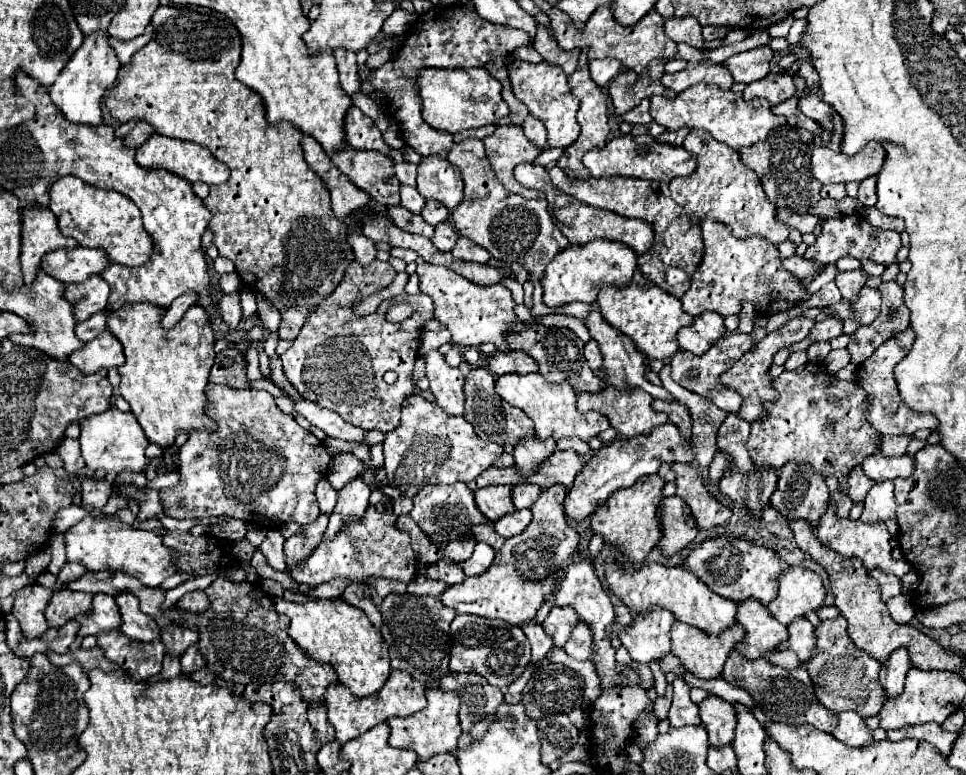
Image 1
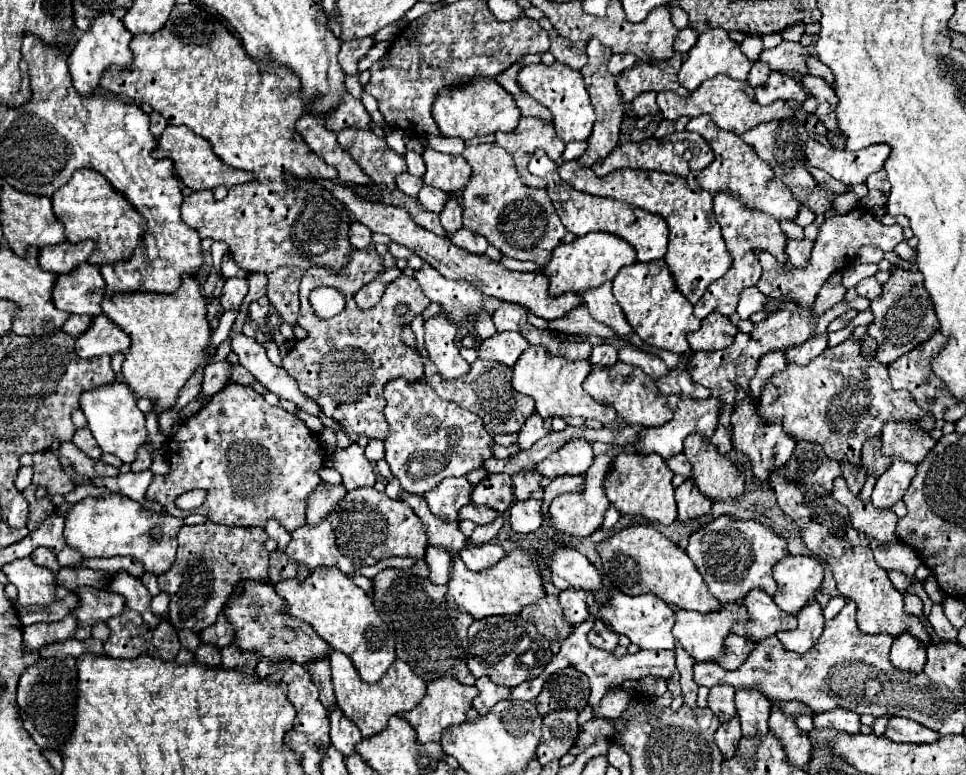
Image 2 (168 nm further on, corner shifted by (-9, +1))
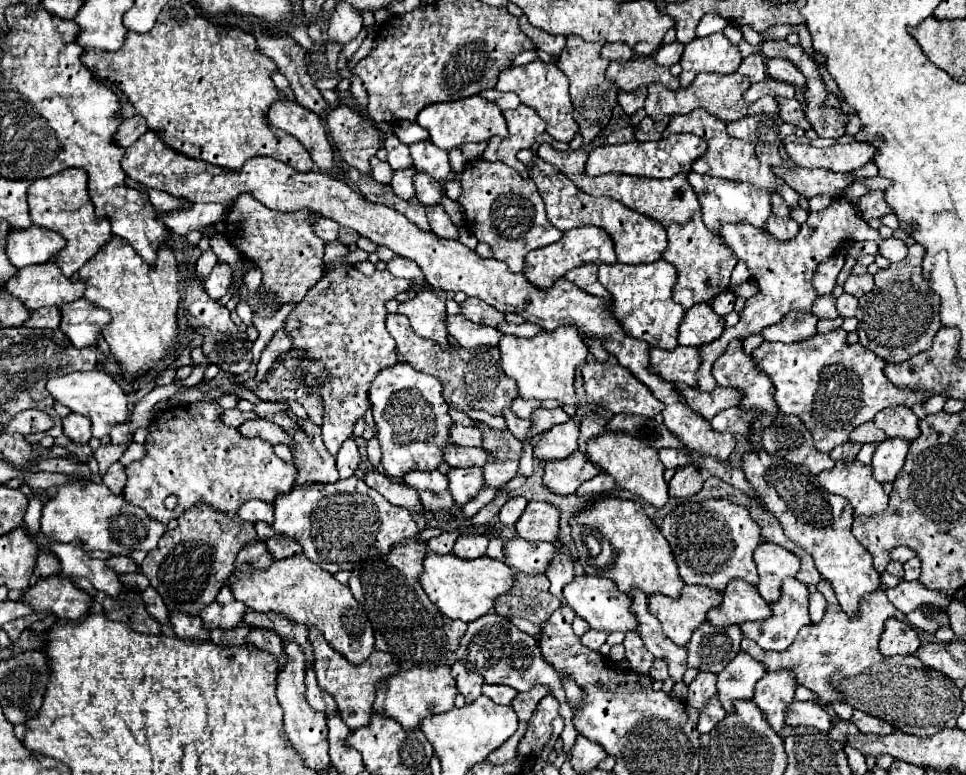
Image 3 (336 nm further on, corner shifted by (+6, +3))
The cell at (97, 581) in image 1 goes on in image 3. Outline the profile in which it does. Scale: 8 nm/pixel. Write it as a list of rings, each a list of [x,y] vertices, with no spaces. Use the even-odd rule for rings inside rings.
[[[41,552],[37,556],[37,564],[33,568],[33,574],[31,574],[31,586],[37,584],[41,578],[47,578],[47,576],[53,576],[59,572],[59,564],[57,564],[57,558],[51,554],[51,552]]]

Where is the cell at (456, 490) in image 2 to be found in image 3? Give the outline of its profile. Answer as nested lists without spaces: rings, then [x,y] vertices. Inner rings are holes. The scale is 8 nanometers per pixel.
[[[433,470],[433,472],[407,472],[403,476],[405,484],[417,488],[417,490],[433,490],[433,492],[443,492],[447,490],[447,476]]]

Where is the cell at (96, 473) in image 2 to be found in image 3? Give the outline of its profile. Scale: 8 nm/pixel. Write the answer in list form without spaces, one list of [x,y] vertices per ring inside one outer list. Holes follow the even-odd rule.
[[[63,434],[55,440],[57,444],[61,444],[61,446],[65,446],[71,454],[77,454],[79,456],[79,460],[81,462],[85,462],[89,456],[91,456],[91,448],[89,448],[89,444],[75,444],[73,440],[69,440],[69,438],[65,438]]]

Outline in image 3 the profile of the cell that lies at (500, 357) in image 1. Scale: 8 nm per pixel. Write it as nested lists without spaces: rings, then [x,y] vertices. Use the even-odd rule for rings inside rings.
[[[461,314],[455,316],[445,316],[447,322],[447,334],[465,348],[473,348],[473,346],[497,346],[499,338],[503,336],[497,328],[491,326],[481,326],[475,324],[467,318],[463,318]]]

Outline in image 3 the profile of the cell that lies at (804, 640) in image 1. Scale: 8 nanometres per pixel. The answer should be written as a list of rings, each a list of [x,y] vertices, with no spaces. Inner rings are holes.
[[[785,578],[783,584],[781,584],[781,598],[773,604],[769,604],[771,608],[771,618],[767,620],[761,620],[761,622],[745,622],[741,624],[741,632],[745,638],[751,638],[755,640],[761,648],[765,650],[785,650],[793,644],[797,632],[811,624],[809,620],[809,614],[807,614],[807,600],[809,600],[809,590],[805,584],[801,584],[799,580],[795,578]]]

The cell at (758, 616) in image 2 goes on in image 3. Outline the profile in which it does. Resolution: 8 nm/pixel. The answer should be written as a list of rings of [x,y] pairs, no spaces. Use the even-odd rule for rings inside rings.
[[[731,580],[723,590],[723,602],[707,612],[707,620],[715,626],[743,624],[747,620],[769,618],[769,604],[761,598],[757,586],[745,580]]]

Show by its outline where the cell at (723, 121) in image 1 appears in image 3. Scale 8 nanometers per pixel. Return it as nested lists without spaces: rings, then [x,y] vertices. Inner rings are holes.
[[[733,72],[733,74],[701,74],[697,76],[697,80],[685,90],[669,90],[665,88],[663,84],[649,84],[647,86],[647,100],[645,100],[645,112],[647,116],[651,116],[653,120],[661,120],[665,116],[675,116],[675,114],[689,114],[691,110],[695,108],[703,108],[707,110],[709,114],[713,114],[715,118],[721,118],[725,122],[733,122],[733,120],[739,120],[741,116],[749,116],[749,114],[777,114],[777,100],[773,96],[765,96],[761,100],[753,104],[745,102],[743,100],[743,94],[745,90],[751,86],[749,78]]]

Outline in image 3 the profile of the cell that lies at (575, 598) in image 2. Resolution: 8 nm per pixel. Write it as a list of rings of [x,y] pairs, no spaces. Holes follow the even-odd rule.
[[[555,542],[555,546],[557,546],[555,558],[553,558],[553,562],[549,564],[549,568],[545,570],[545,574],[547,574],[547,578],[551,580],[551,588],[549,588],[549,590],[553,592],[553,596],[563,598],[561,590],[563,590],[563,586],[565,586],[569,580],[573,580],[575,572],[573,572],[573,560],[571,560],[569,550],[567,550],[561,542]]]

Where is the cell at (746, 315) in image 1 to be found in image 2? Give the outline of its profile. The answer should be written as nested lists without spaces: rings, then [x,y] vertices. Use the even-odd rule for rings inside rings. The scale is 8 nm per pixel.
[[[756,286],[746,288],[746,290],[740,294],[740,302],[738,302],[738,316],[740,316],[742,320],[750,320],[750,316],[752,316],[752,314],[756,314],[756,312],[764,310],[764,306],[766,306],[766,302],[768,302],[768,300],[770,300],[770,298],[768,298],[766,294],[762,294]]]

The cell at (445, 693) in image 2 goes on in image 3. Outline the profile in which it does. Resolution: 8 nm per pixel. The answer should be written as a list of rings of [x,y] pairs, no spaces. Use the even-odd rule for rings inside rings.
[[[437,666],[431,670],[409,668],[409,670],[399,670],[397,674],[379,680],[375,710],[381,712],[383,716],[397,720],[405,730],[409,730],[409,728],[417,728],[421,720],[431,714],[451,710],[455,694],[457,694],[457,686],[455,686],[455,678],[451,676],[449,666]]]

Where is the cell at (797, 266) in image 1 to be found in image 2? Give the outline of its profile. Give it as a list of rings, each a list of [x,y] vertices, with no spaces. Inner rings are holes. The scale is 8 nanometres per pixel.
[[[788,240],[786,244],[786,252],[790,256],[790,264],[800,268],[800,266],[808,266],[810,262],[810,254],[812,254],[812,248],[814,248],[814,242],[810,240]]]

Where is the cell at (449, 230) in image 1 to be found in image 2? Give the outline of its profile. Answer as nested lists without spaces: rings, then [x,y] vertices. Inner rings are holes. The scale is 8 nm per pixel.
[[[450,196],[444,212],[440,214],[440,222],[442,222],[444,230],[448,232],[448,236],[452,236],[458,230],[462,230],[462,210],[460,210],[460,206],[458,206],[454,196]]]

